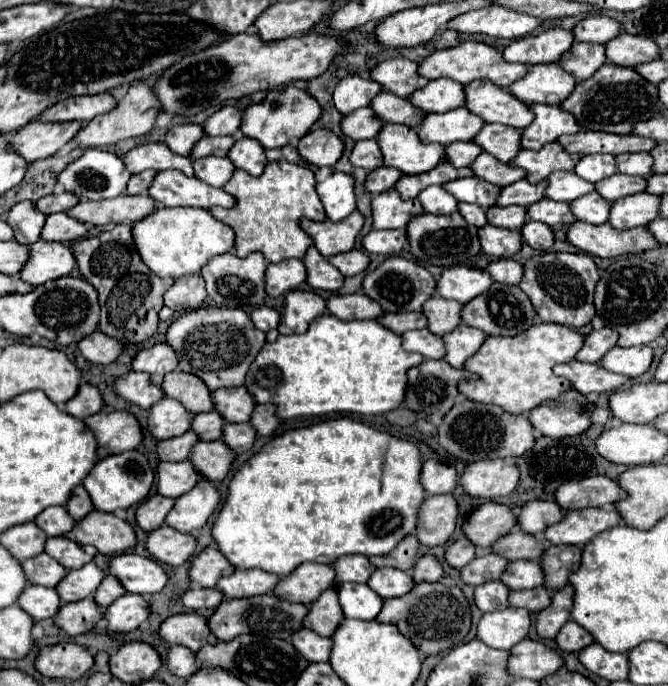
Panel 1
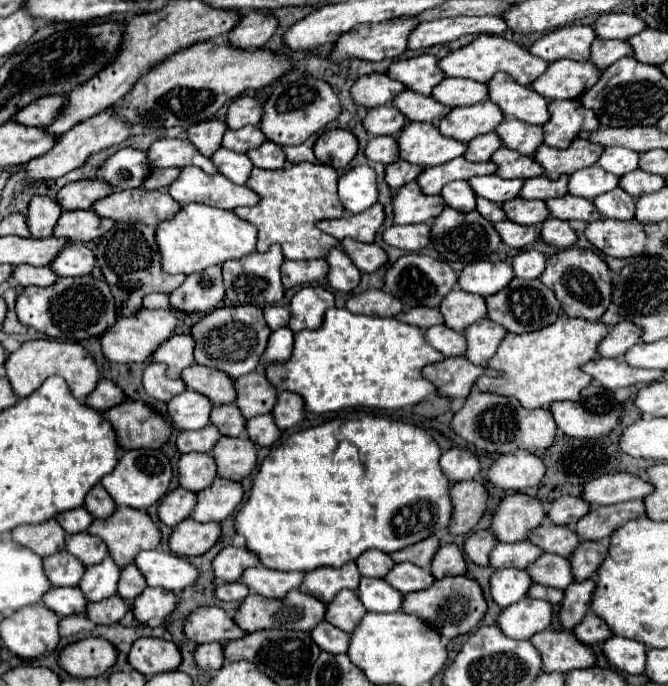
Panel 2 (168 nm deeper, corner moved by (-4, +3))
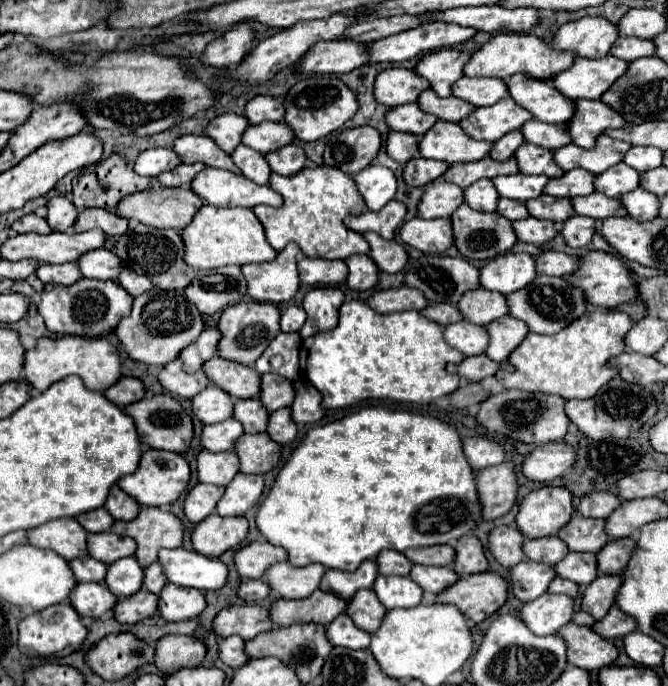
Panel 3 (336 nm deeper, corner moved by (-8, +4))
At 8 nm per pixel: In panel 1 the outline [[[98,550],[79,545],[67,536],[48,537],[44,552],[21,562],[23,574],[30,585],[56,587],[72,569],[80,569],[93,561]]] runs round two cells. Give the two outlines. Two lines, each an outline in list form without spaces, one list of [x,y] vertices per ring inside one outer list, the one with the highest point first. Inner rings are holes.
[[[58,536],[47,538],[44,552],[69,572],[92,562],[98,550],[91,545],[79,545],[67,536]]]
[[[45,552],[21,562],[23,574],[30,585],[56,587],[68,572]]]

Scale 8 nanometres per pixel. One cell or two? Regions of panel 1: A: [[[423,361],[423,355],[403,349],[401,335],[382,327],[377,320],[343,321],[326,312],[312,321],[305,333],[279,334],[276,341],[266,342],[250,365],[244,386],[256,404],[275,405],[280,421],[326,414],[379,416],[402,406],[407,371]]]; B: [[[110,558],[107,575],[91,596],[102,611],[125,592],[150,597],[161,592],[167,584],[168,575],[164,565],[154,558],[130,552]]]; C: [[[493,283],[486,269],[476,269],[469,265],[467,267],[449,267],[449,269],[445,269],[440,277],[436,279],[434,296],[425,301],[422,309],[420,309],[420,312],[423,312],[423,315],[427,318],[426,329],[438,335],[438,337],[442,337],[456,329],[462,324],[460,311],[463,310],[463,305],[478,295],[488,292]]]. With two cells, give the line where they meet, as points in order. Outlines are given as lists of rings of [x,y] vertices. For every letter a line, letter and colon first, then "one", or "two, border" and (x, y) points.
A: one
B: two, border (105, 575), (111, 575), (126, 591)
C: two, border (435, 294), (442, 298), (456, 300), (462, 305)

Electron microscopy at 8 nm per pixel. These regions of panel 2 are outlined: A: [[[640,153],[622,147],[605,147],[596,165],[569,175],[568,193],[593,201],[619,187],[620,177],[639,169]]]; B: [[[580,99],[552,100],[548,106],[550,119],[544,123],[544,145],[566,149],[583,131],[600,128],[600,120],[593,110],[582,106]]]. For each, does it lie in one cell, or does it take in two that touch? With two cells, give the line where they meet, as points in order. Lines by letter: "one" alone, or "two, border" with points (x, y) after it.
A: two, border (596, 165), (600, 165), (608, 172), (620, 176)
B: one

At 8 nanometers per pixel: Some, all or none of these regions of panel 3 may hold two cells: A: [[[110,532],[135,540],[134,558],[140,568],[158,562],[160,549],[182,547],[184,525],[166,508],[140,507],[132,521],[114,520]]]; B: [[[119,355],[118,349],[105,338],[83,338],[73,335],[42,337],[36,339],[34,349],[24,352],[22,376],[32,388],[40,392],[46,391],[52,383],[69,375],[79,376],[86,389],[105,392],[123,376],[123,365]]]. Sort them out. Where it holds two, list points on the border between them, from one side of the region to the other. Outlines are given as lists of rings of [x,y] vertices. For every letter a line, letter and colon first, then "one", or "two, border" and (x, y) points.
A: one
B: one

